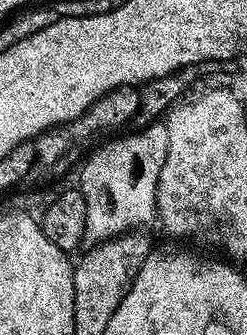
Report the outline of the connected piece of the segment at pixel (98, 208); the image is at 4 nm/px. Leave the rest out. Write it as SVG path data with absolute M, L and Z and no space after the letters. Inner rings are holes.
M149 122L142 132L121 136L110 144L94 147L80 165L79 190L87 202L87 236L90 241L112 240L121 233L144 229L157 220L157 187L167 158L164 123Z

